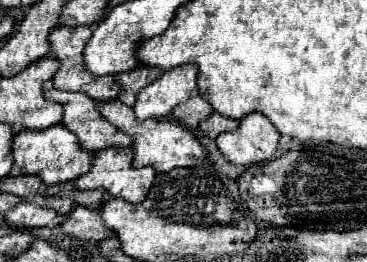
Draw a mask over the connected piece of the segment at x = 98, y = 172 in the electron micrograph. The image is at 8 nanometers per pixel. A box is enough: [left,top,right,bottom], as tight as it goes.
[74,148,156,202]

